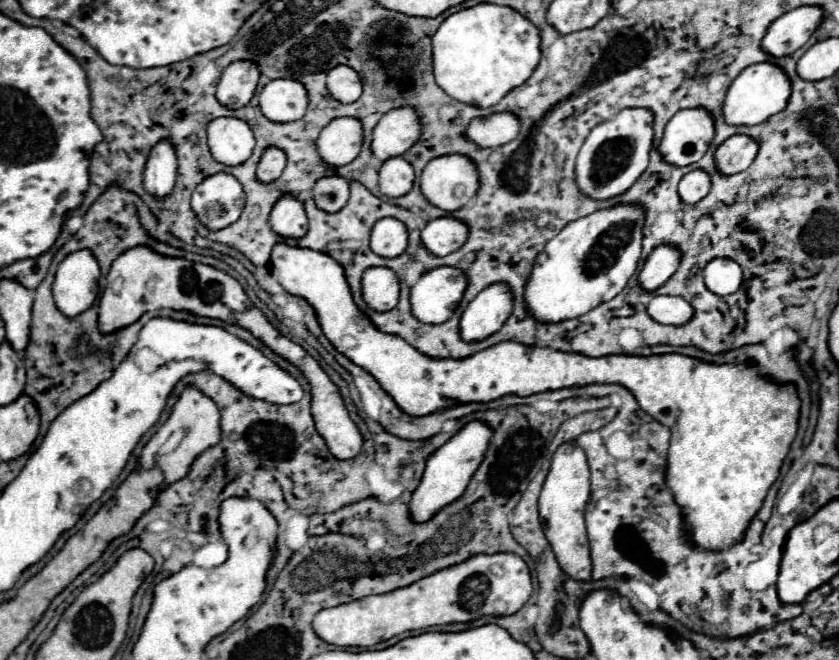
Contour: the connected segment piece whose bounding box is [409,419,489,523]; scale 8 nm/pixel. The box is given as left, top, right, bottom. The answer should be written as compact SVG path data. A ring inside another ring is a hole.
M473 419L427 459L427 467L421 477L421 483L413 491L413 497L409 503L413 521L423 523L431 519L441 507L445 507L447 503L463 495L469 479L473 477L473 471L477 471L477 467L481 465L481 455L485 455L485 447L489 447L489 427Z

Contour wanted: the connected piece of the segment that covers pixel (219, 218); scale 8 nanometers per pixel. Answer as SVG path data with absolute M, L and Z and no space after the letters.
M229 173L203 179L193 191L191 207L199 221L209 229L223 229L235 223L245 205L245 191Z

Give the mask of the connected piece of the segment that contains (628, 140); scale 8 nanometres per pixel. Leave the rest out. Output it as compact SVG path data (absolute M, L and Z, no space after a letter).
M627 107L619 111L613 119L599 123L591 129L577 157L577 185L581 193L593 199L609 199L627 191L637 177L649 165L651 135L653 135L653 111L645 107Z

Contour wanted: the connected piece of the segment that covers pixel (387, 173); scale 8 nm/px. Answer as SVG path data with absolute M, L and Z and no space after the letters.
M389 157L379 169L379 189L387 197L401 197L413 187L415 171L403 157Z

